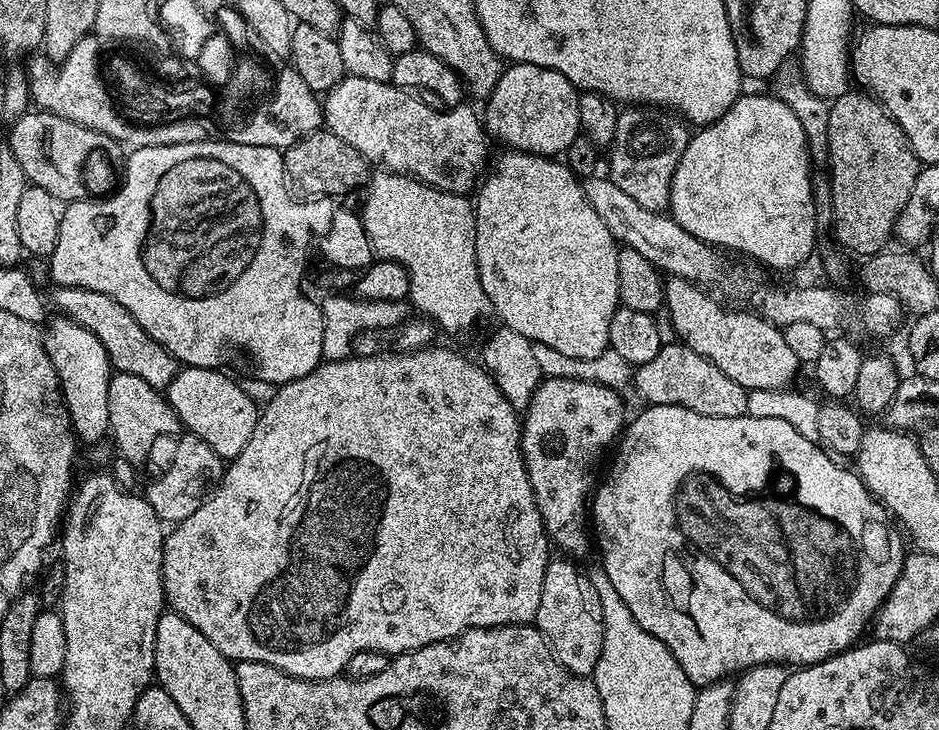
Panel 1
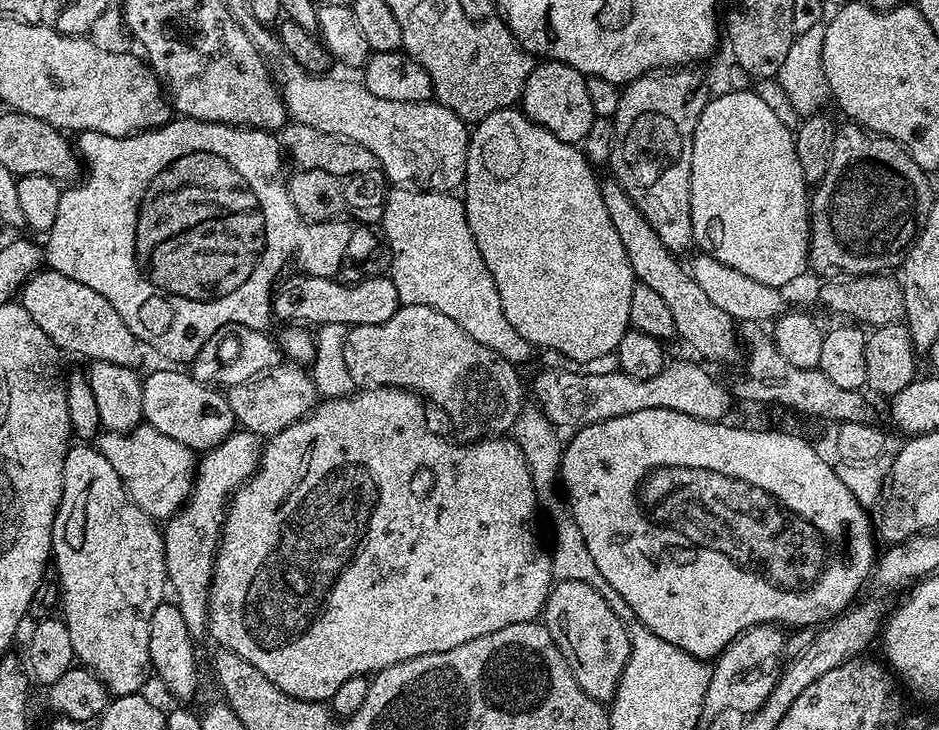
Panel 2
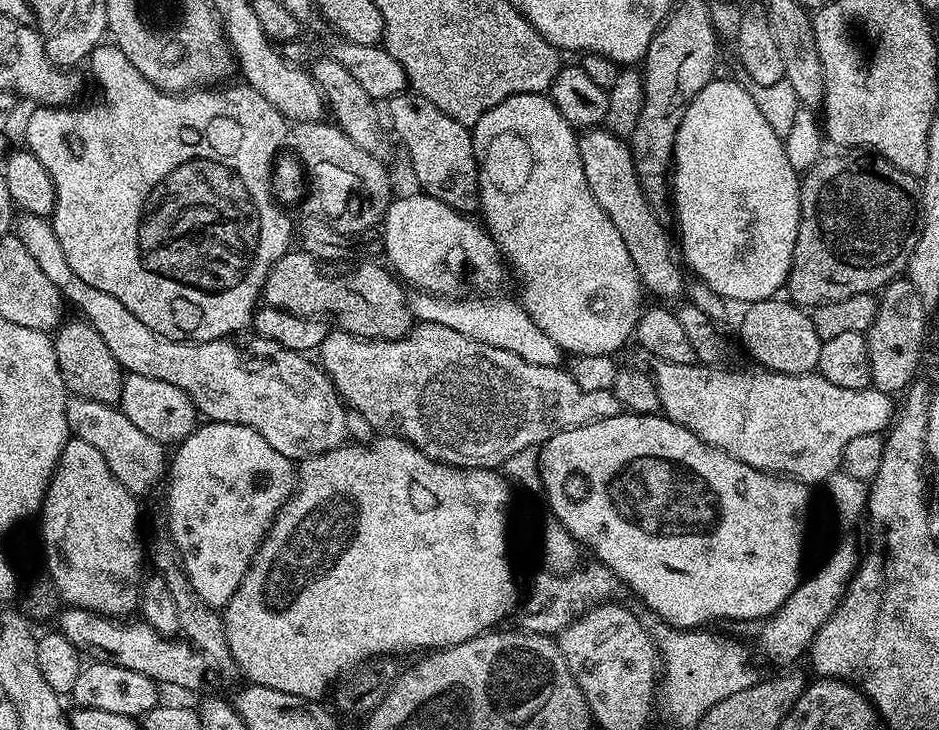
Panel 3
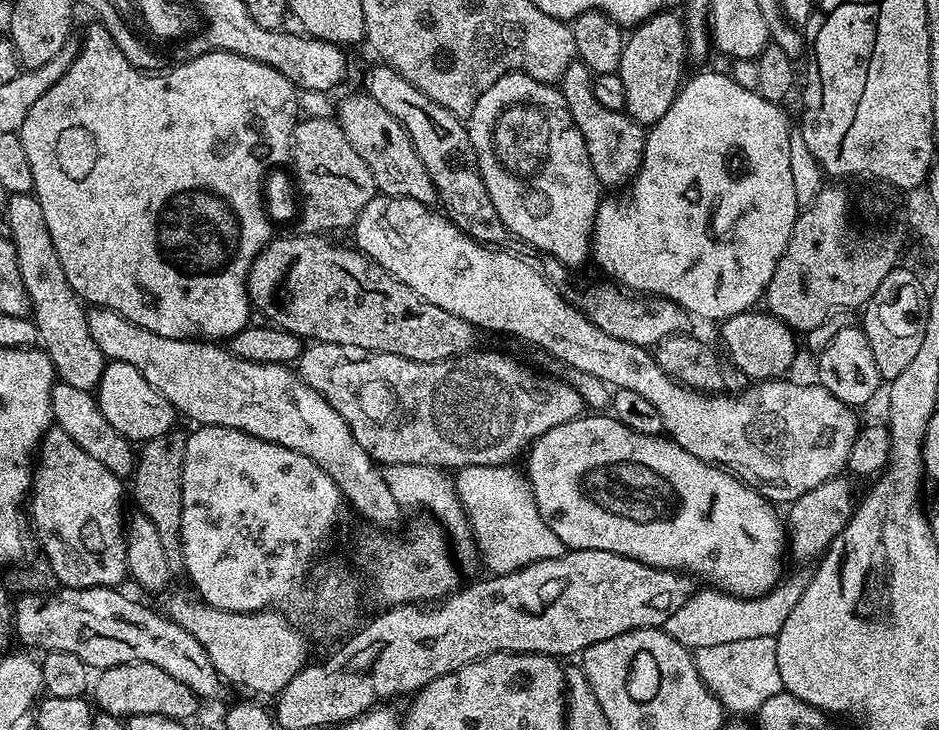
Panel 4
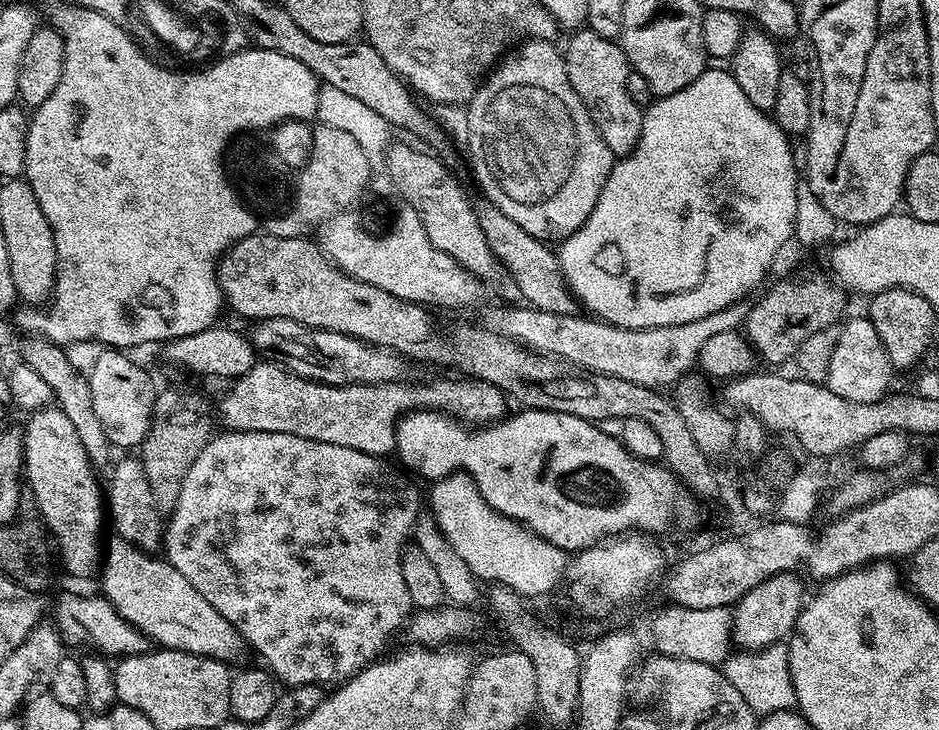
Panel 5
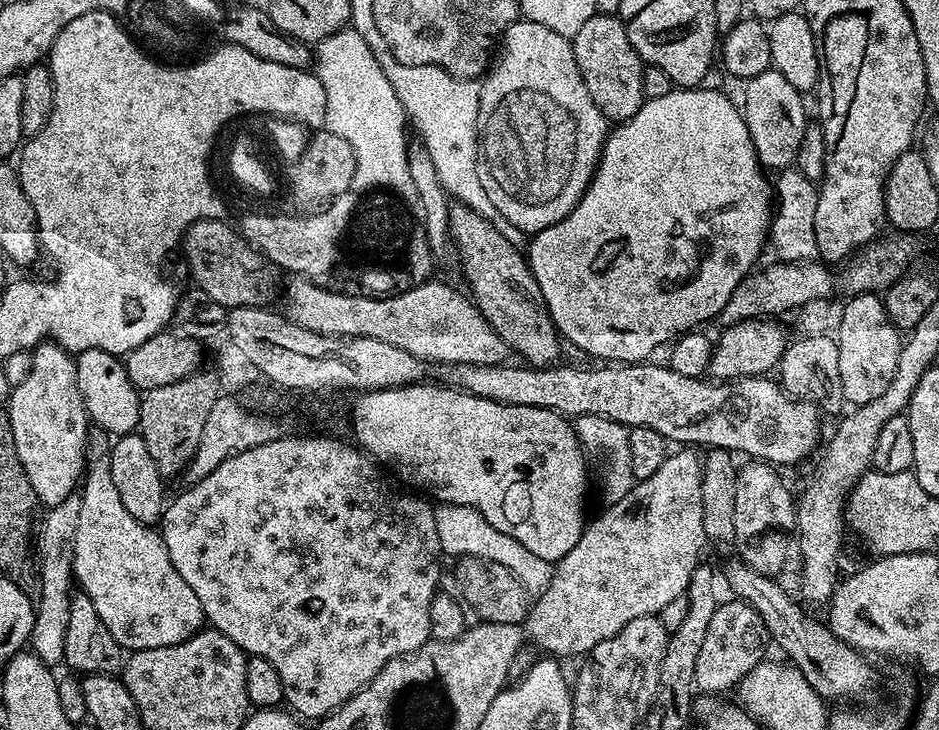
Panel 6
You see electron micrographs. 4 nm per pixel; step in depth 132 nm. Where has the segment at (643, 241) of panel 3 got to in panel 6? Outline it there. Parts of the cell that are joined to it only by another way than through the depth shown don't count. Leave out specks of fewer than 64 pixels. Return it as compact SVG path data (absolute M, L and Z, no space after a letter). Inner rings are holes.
M598 14L590 18L590 22L585 22L582 30L570 39L582 82L586 82L586 90L590 90L590 98L594 98L594 106L598 106L605 120L623 122L634 118L645 102L643 82L646 65L638 50L630 46L626 26L619 15Z

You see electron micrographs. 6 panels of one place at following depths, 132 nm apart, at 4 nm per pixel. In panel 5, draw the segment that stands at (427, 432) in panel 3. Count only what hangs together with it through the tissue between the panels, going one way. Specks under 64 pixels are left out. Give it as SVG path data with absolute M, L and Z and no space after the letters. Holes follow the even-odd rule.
M257 362L245 376L231 381L228 393L218 404L218 416L224 419L223 427L230 432L281 432L310 438L318 442L330 442L334 446L350 446L350 450L362 450L371 456L387 457L396 446L396 425L400 417L417 410L443 412L468 426L495 424L505 419L509 401L505 393L485 380L456 378L460 380L436 380L433 384L320 384L307 380L275 362Z

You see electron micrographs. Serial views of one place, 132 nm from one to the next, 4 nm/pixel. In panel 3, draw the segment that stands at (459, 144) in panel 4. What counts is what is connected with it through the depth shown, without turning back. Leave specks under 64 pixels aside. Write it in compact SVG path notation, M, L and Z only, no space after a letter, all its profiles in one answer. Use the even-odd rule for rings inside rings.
M411 90L392 97L387 101L386 108L393 130L408 151L412 172L420 183L419 191L446 202L446 206L459 212L475 213L480 206L480 175L470 128L450 118L432 102Z

